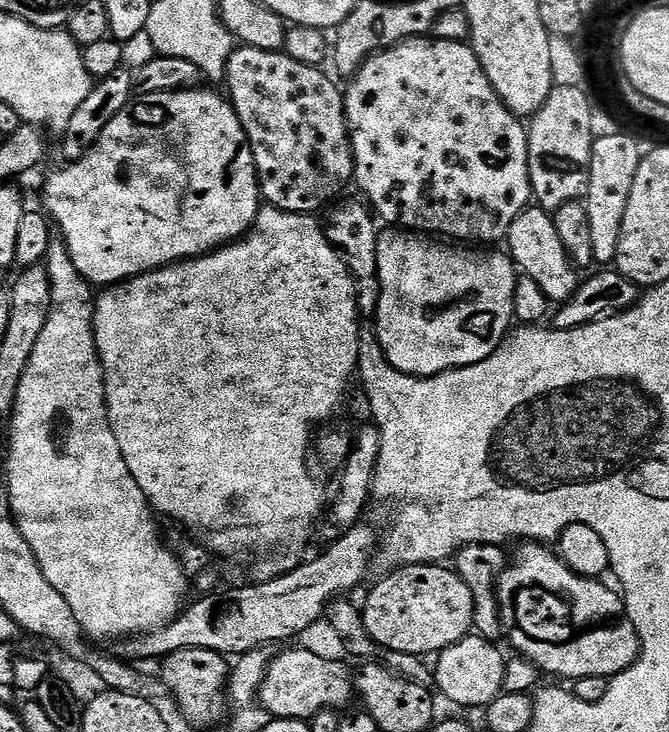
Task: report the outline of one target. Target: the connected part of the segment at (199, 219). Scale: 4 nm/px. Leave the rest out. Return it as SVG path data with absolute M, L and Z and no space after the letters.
M201 86L183 88L180 92L155 92L149 96L133 99L112 119L110 126L102 130L98 142L92 144L81 160L71 161L64 166L68 168L54 173L45 182L43 211L50 217L59 235L64 237L64 245L68 248L70 258L74 266L78 266L78 274L82 274L82 278L86 278L89 284L93 286L120 284L135 276L165 268L167 264L176 264L179 260L192 260L195 256L205 256L207 252L214 252L225 244L239 240L256 221L256 215L262 207L262 193L260 179L256 177L252 147L248 145L238 114L221 93L220 96L216 92L211 92L208 86Z

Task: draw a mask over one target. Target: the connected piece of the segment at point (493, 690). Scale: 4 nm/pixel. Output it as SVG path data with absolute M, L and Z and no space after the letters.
M469 634L457 644L451 644L435 657L436 684L440 687L439 695L452 704L461 704L464 708L479 708L492 703L504 692L504 662L505 653L496 649L497 645L491 640L484 639L479 634Z

